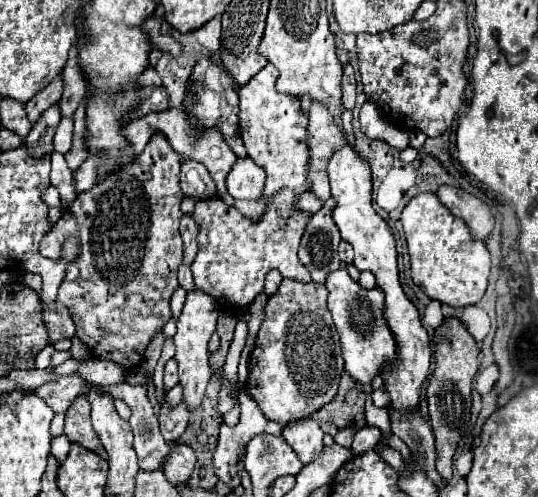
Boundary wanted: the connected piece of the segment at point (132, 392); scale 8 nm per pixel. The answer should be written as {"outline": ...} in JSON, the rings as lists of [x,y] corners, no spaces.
{"outline":[[[89,383],[91,389],[97,389],[101,393],[109,393],[113,399],[123,399],[133,415],[129,419],[133,435],[135,435],[135,451],[139,459],[141,471],[159,471],[163,469],[163,463],[171,451],[171,447],[165,443],[159,431],[159,421],[155,417],[155,411],[147,397],[145,385],[113,385],[113,387],[101,387],[97,383]]]}

